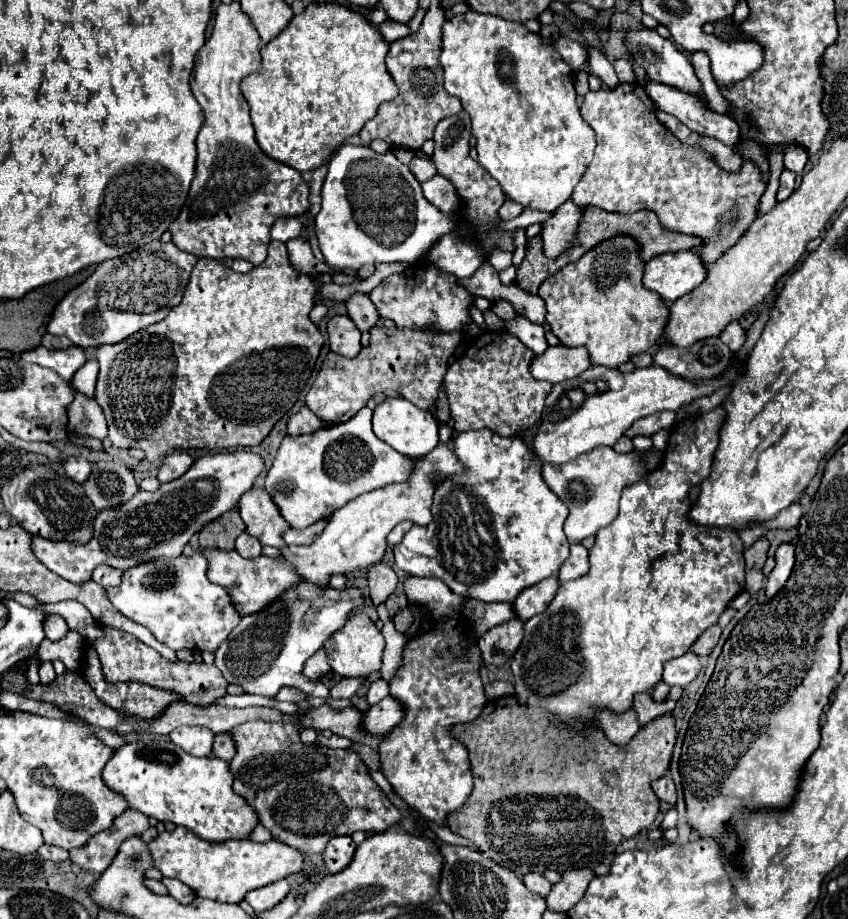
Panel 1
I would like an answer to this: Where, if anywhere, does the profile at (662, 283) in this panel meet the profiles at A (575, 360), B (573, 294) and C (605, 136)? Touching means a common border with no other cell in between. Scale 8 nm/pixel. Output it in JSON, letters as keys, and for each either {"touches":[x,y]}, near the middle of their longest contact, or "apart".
{"A":"apart","B":{"touches":[649,288]},"C":{"touches":[700,259]}}

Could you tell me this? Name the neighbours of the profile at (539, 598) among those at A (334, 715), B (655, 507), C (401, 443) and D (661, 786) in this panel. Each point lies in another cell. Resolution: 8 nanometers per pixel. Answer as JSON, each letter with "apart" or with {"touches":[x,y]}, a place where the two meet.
{"A":"apart","B":{"touches":[546,607]},"C":"apart","D":"apart"}

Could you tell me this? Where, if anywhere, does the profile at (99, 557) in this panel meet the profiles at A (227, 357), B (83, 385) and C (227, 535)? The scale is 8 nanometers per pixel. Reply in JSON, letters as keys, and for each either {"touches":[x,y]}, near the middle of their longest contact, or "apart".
{"A":{"touches":[229,450]},"B":"apart","C":{"touches":[207,524]}}

